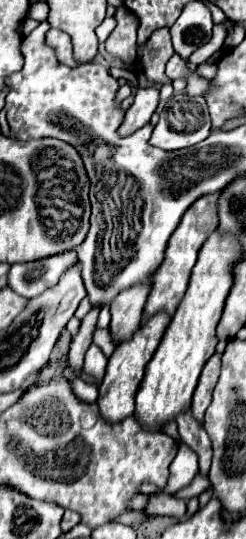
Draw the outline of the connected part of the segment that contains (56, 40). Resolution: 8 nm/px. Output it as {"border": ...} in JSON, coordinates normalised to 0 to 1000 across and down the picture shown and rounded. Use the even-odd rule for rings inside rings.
{"border":[[[203,52],[187,63],[187,74],[228,93],[228,104],[244,108],[244,115],[260,122],[293,122],[293,126],[325,122],[325,115],[309,115],[301,104],[293,104],[293,78],[285,78],[276,63],[236,54]]]}

